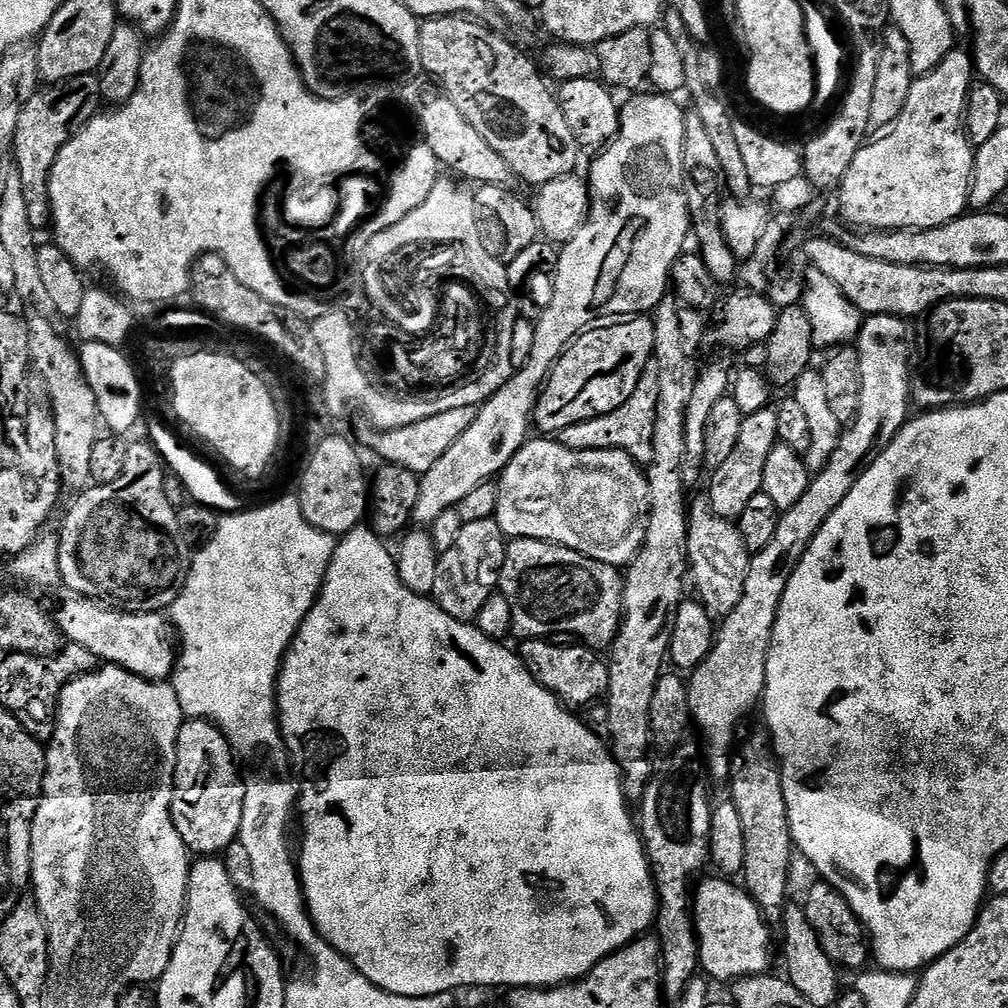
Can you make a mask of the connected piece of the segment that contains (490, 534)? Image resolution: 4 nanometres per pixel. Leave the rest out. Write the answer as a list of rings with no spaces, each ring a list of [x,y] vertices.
[[[495,519],[464,524],[454,546],[439,553],[438,574],[434,574],[431,599],[436,601],[442,611],[450,614],[450,618],[465,622],[476,621],[482,606],[486,606],[486,598],[497,591],[507,549],[504,531]]]

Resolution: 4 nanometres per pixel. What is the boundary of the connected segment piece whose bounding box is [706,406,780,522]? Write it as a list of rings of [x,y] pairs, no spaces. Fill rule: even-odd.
[[[769,406],[745,415],[742,434],[738,434],[738,446],[734,446],[730,458],[726,458],[726,462],[711,473],[712,490],[706,496],[712,502],[712,509],[724,520],[739,521],[742,510],[746,510],[746,502],[750,502],[754,494],[764,491],[766,460],[780,439],[777,413],[775,407]]]

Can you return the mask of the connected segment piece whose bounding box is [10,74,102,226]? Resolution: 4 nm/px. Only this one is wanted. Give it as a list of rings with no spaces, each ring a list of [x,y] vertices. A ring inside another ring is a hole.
[[[99,75],[79,76],[63,80],[60,84],[41,87],[34,98],[24,101],[22,118],[18,118],[18,130],[10,149],[22,174],[22,194],[26,194],[26,206],[30,210],[30,222],[39,225],[50,216],[48,179],[54,162],[66,142],[81,132],[102,108]]]

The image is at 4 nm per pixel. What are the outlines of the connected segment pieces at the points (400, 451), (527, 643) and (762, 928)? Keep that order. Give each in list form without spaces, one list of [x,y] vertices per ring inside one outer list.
[[[465,406],[426,418],[402,429],[379,431],[375,427],[367,426],[368,428],[360,432],[359,443],[365,449],[373,448],[384,464],[397,464],[411,472],[423,474],[430,470],[430,466],[434,466],[434,462],[438,462],[438,458],[442,458],[442,454],[446,454],[446,450],[450,450],[450,446],[454,446],[454,442],[458,442],[458,438],[462,438],[462,434],[466,434],[466,429],[470,427],[470,422],[474,422],[476,414],[476,408]]]
[[[524,638],[521,641],[520,648],[518,647],[520,659],[528,665],[534,679],[565,705],[580,710],[597,703],[607,693],[608,665],[596,657],[599,655],[593,649],[587,646],[575,648],[572,645],[575,643],[553,642],[548,638]]]
[[[701,879],[694,888],[696,936],[700,942],[703,971],[708,971],[707,975],[713,981],[727,982],[735,982],[742,976],[767,973],[768,959],[772,956],[772,944],[768,941],[770,925],[761,914],[760,907],[748,897],[739,883],[731,884],[728,881],[731,879],[720,879],[724,880]]]

